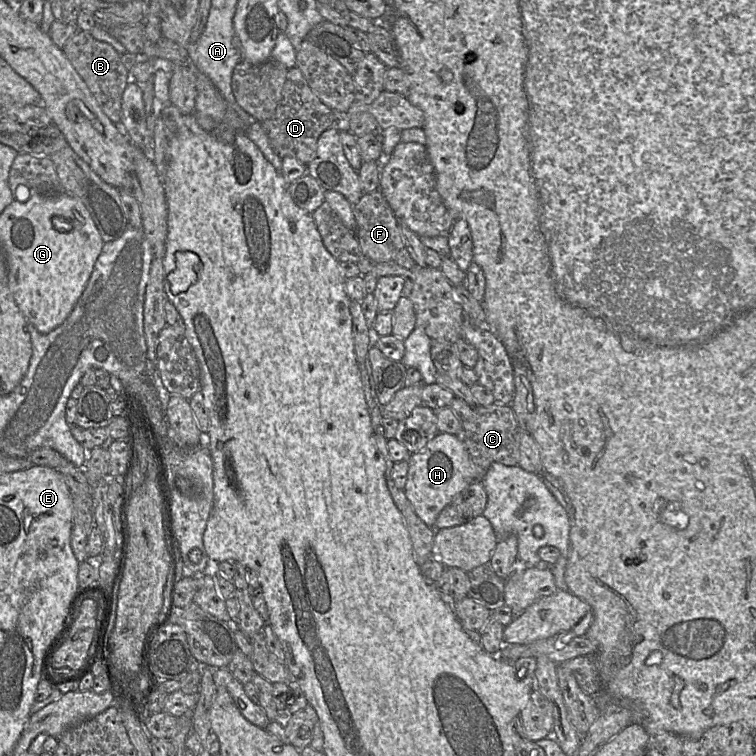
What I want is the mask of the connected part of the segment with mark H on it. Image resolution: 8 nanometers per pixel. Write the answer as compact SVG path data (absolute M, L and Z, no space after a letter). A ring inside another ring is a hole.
M438 433L419 452L409 455L409 468L404 494L416 515L433 528L442 509L475 481L475 468L463 442L456 435Z

